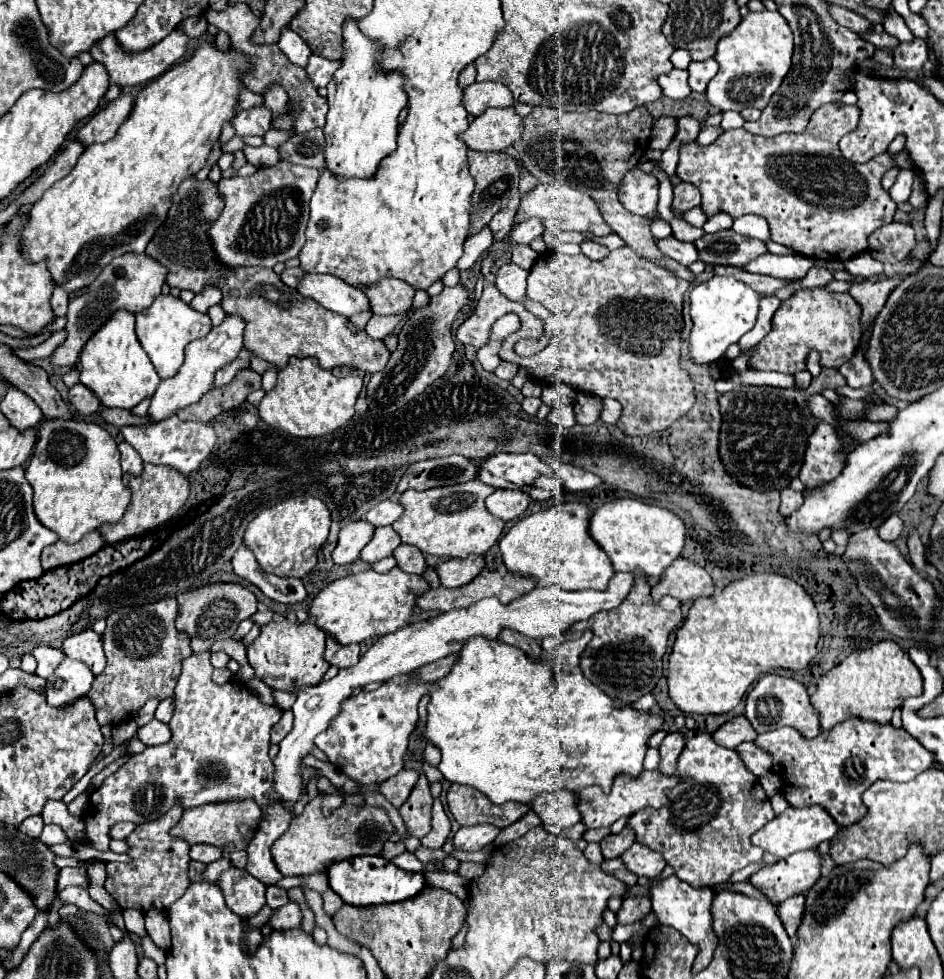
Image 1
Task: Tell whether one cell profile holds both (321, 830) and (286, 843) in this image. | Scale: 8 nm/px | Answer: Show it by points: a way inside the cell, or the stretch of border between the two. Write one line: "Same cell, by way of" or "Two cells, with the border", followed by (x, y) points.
Same cell, by way of (310, 841)

